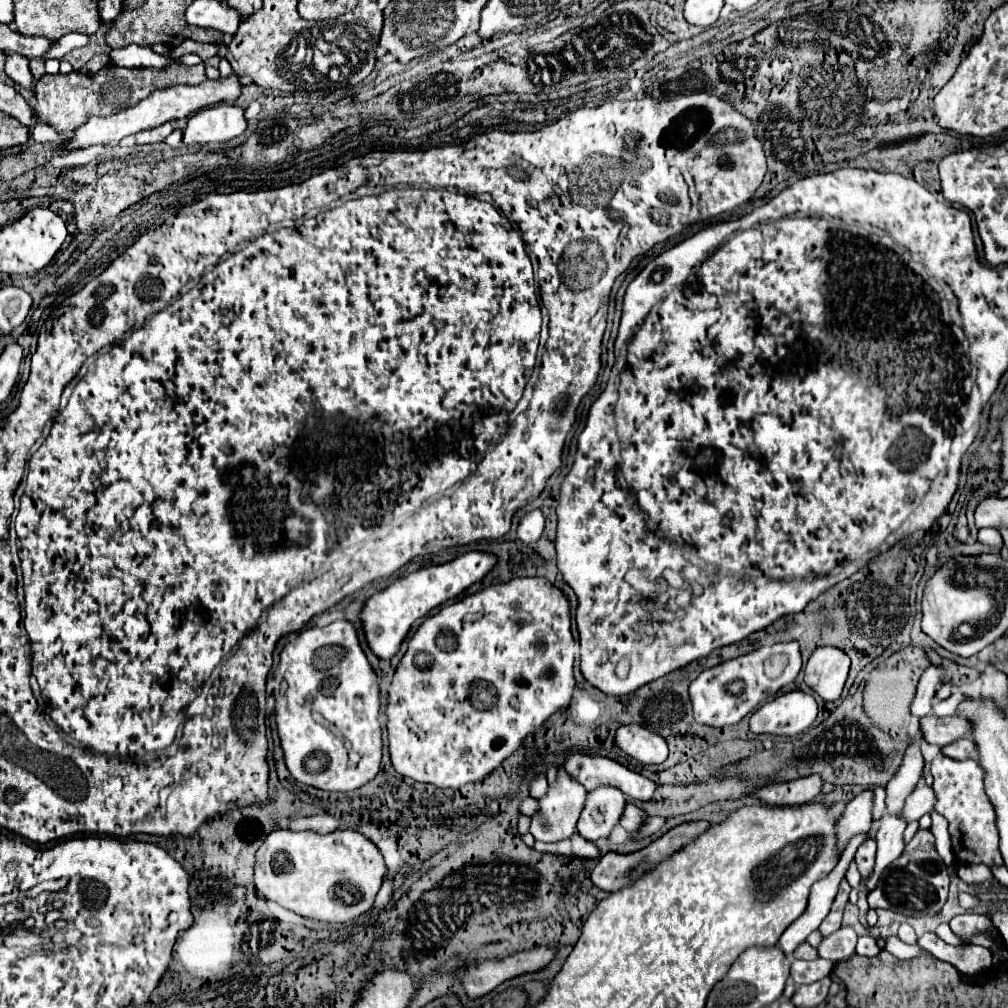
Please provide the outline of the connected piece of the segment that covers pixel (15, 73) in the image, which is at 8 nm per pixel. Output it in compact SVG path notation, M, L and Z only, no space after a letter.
M8 55L6 59L6 73L8 77L26 87L26 89L32 89L32 83L34 83L34 75L30 73L30 67L28 67L28 59L22 57L22 55Z

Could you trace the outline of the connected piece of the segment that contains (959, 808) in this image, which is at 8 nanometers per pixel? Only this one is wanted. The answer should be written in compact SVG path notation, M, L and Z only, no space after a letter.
M938 753L932 759L932 777L938 803L936 811L944 815L944 819L950 823L950 837L952 837L952 849L958 865L986 865L986 867L1000 867L1002 857L998 849L998 827L996 827L996 811L992 807L992 801L988 799L984 791L984 769L978 761L956 761L946 757L944 753Z

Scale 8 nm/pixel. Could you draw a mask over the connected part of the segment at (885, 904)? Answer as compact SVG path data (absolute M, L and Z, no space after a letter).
M920 829L914 835L914 839L906 845L902 855L884 869L880 883L868 895L868 905L872 909L882 907L882 909L890 909L910 917L932 917L940 913L942 907L946 905L948 883L950 883L950 877L946 873L944 861L936 853L934 835L930 833L930 829Z

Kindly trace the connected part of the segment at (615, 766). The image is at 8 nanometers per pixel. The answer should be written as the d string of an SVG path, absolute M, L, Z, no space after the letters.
M570 755L564 763L564 769L584 785L586 791L594 791L596 787L610 785L620 789L628 799L648 801L654 795L654 781L642 777L626 769L624 765L608 759L608 757L592 757L592 755Z

